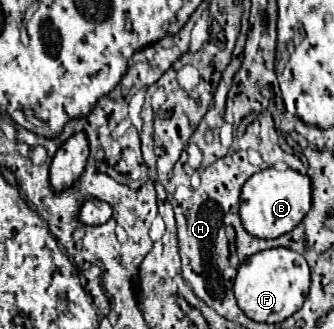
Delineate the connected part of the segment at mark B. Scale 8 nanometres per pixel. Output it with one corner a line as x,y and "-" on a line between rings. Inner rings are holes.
269,167
247,179
241,191
241,223
253,235
261,239
273,239
293,231
309,213
313,205
313,183
309,175
303,175
291,167

